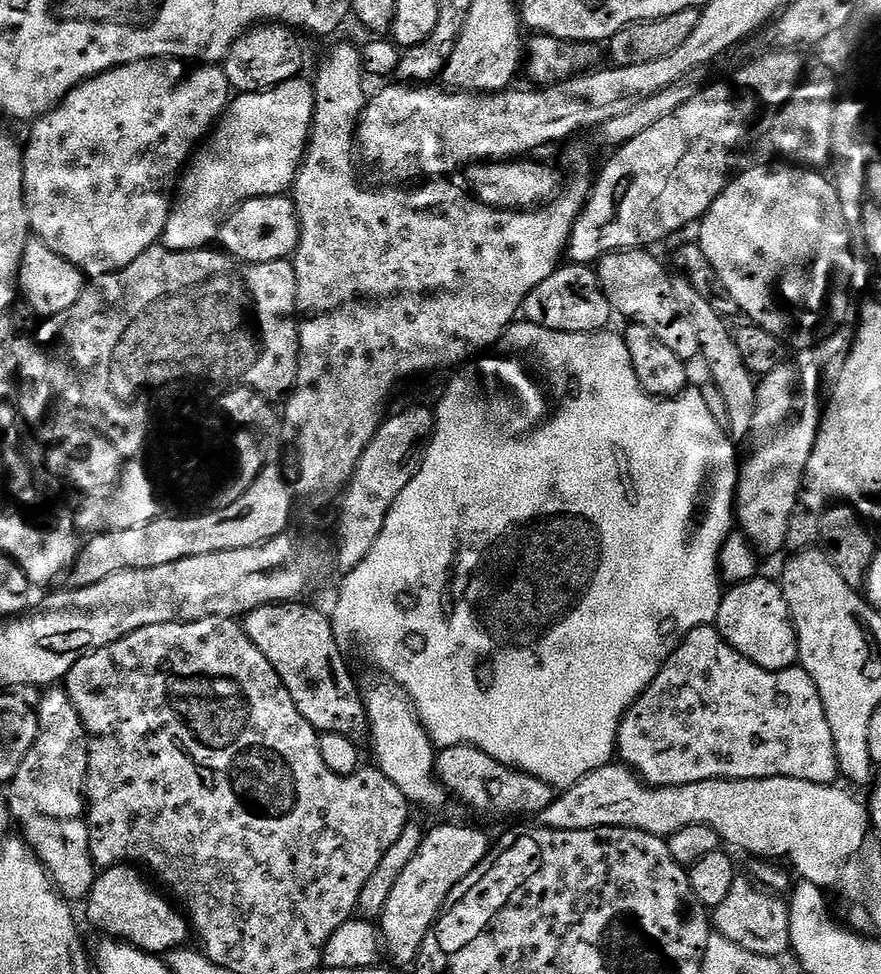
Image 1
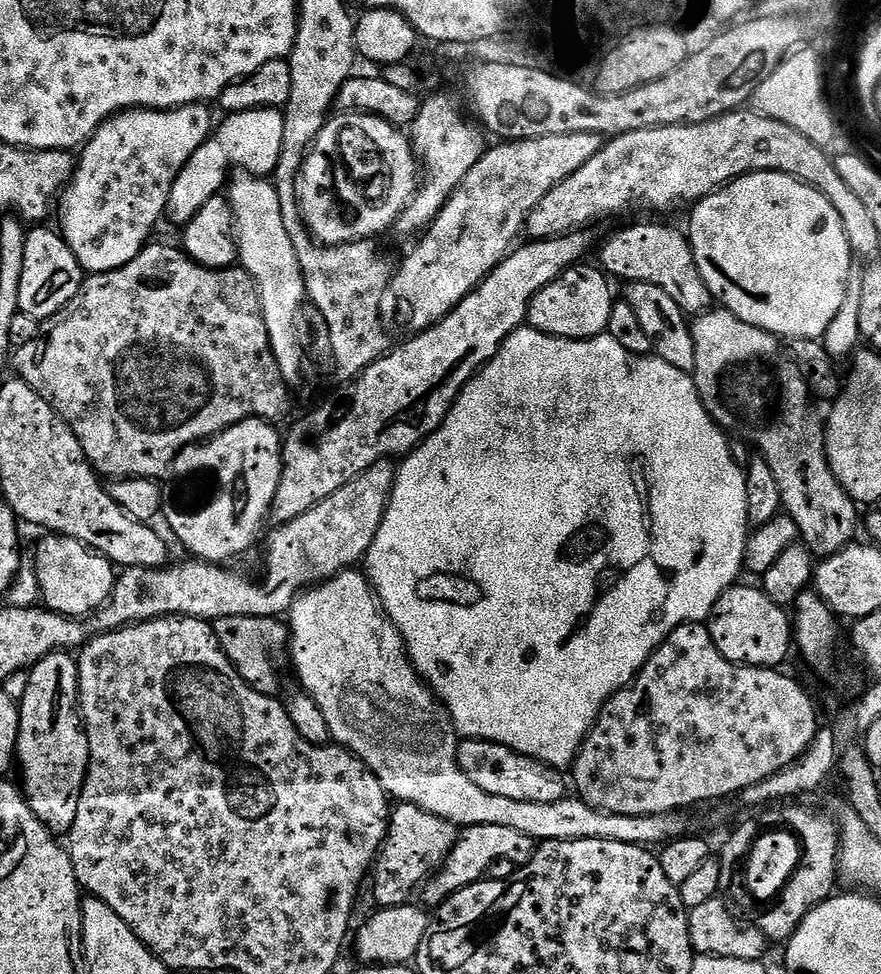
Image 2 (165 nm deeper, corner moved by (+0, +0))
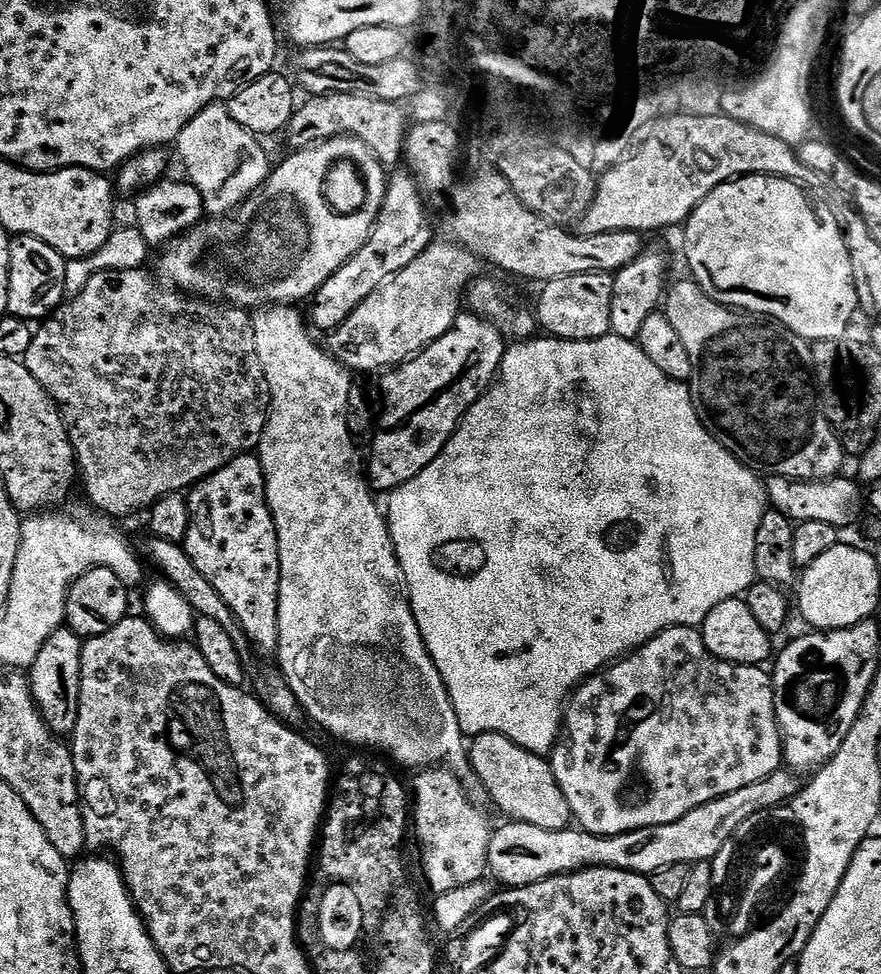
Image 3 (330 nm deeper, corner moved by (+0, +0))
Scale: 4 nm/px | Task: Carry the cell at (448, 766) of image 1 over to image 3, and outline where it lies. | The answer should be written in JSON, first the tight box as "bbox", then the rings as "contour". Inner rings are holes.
{"bbox":[467,732,573,830],"contour":[[[493,732],[475,737],[467,754],[479,787],[488,791],[497,810],[505,812],[509,821],[542,826],[542,830],[562,830],[573,823],[570,802],[566,802],[566,794],[562,794],[562,786],[558,786],[558,778],[554,778],[554,770],[545,757]]]}

